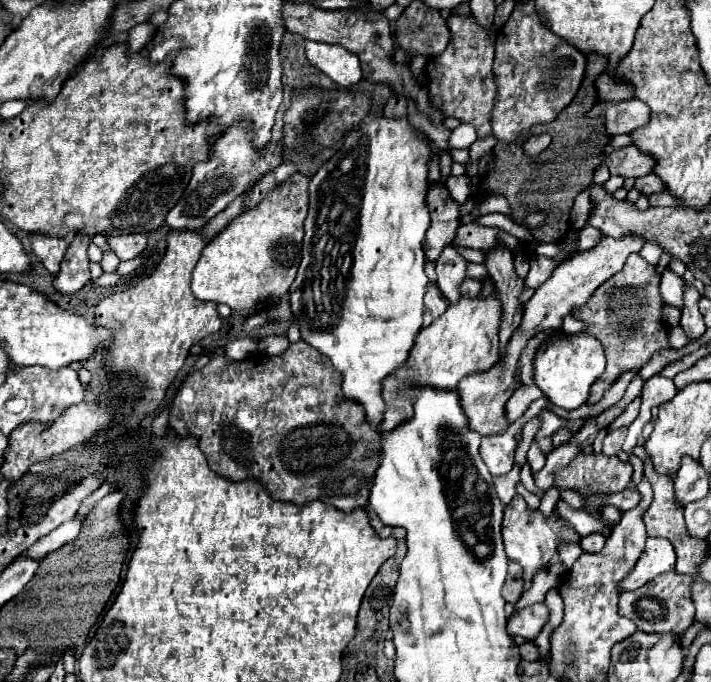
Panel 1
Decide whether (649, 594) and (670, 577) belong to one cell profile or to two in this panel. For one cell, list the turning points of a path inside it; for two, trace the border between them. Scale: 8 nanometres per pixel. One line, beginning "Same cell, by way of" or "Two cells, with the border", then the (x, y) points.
Same cell, by way of (658, 588)

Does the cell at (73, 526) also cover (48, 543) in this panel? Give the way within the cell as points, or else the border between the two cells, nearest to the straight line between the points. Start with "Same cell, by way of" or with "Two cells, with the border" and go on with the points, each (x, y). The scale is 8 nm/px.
Same cell, by way of (60, 536)

